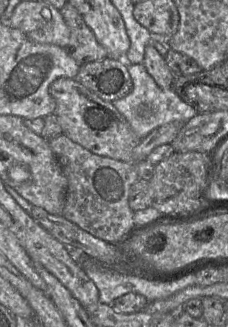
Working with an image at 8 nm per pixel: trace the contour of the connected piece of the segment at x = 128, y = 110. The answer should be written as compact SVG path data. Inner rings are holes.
M143 63L128 64L128 72L130 74L133 89L125 97L115 100L113 105L124 116L134 133L143 139L152 130L171 123L186 123L195 115L197 111L189 104L184 102L174 91L173 88L162 89L154 79L149 75Z

